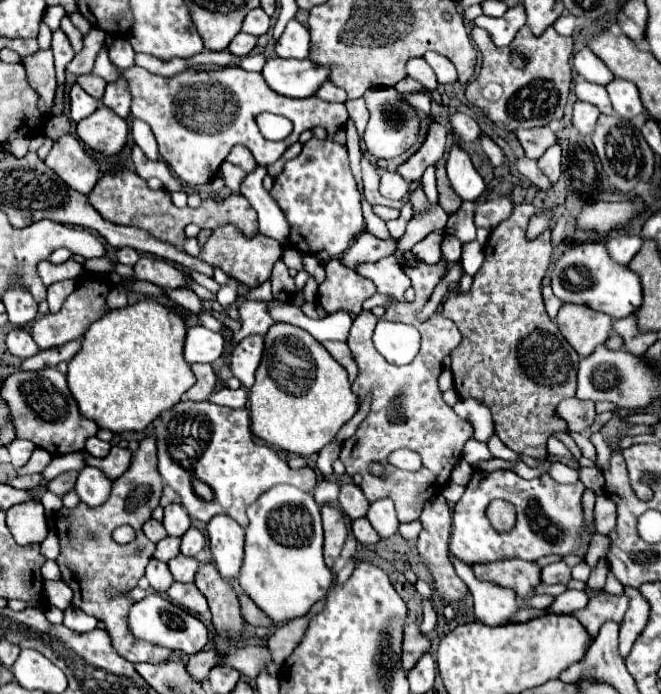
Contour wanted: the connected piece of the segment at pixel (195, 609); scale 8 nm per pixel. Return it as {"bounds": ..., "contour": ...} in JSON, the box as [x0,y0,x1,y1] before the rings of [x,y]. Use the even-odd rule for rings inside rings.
{"bounds":[167,582,209,614],"contour":[[[175,582],[169,590],[167,590],[167,596],[173,604],[193,612],[193,614],[205,614],[209,610],[207,606],[207,600],[205,596],[199,592],[199,588],[195,584],[181,584],[181,582]]]}

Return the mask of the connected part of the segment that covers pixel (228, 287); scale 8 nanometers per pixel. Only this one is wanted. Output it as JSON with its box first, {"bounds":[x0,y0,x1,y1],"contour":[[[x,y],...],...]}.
{"bounds":[213,268,239,322],"contour":[[[215,268],[215,276],[213,276],[219,284],[221,284],[221,290],[217,292],[217,302],[225,308],[225,314],[239,322],[239,312],[237,312],[237,306],[235,306],[235,288],[237,288],[237,282],[233,282],[231,278],[223,276],[223,272],[219,268]]]}

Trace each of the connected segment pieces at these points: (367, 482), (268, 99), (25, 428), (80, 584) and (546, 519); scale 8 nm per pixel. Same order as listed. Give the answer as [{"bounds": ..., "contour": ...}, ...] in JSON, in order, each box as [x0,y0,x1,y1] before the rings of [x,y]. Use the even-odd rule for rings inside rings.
[{"bounds":[341,256,473,522],"contour":[[[441,256],[437,264],[419,262],[417,266],[403,268],[403,272],[411,278],[411,286],[415,290],[413,302],[391,302],[383,318],[373,316],[371,312],[361,312],[351,326],[347,344],[349,350],[359,366],[357,380],[353,382],[353,392],[363,400],[367,394],[373,394],[371,412],[361,422],[357,432],[351,440],[345,440],[341,446],[341,462],[347,468],[347,474],[361,474],[361,490],[369,502],[377,502],[381,498],[391,498],[399,516],[399,522],[413,522],[419,520],[423,504],[431,498],[441,494],[451,478],[451,470],[461,460],[461,452],[465,442],[473,436],[473,426],[469,420],[459,418],[451,406],[447,406],[441,398],[441,390],[437,386],[437,378],[441,374],[443,358],[459,346],[461,332],[459,328],[449,322],[443,314],[433,314],[427,320],[419,320],[417,314],[429,300],[433,288],[441,282],[447,274],[447,260]],[[379,320],[393,320],[405,322],[419,330],[421,334],[421,350],[415,360],[407,366],[393,366],[389,364],[373,346],[373,330]],[[397,448],[415,450],[423,458],[423,466],[417,472],[405,472],[387,462],[387,456]],[[377,462],[385,468],[383,476],[375,476],[369,466]]]},{"bounds":[121,66,345,188],"contour":[[[131,66],[121,70],[121,76],[125,76],[129,86],[133,118],[141,118],[151,126],[161,160],[191,188],[211,182],[235,144],[247,146],[259,166],[269,166],[299,140],[301,132],[323,126],[329,134],[333,134],[343,128],[345,122],[345,104],[331,104],[317,96],[303,100],[281,96],[267,86],[261,74],[247,72],[239,66],[227,66],[227,86],[219,84],[219,80],[215,80],[207,70],[193,68],[171,78],[163,78],[153,76],[145,68]],[[261,112],[289,118],[293,122],[293,132],[277,142],[265,140],[255,122]]]},{"bounds":[1,368,99,456],"contour":[[[45,368],[41,372],[15,372],[11,374],[1,390],[3,400],[9,404],[17,438],[31,440],[35,446],[45,448],[53,456],[83,452],[85,440],[95,436],[99,426],[93,420],[81,416],[75,398],[69,392],[67,378],[57,368]]]},{"bounds":[55,438,171,664],"contour":[[[145,438],[139,442],[137,452],[133,454],[133,462],[129,470],[113,482],[111,496],[105,504],[91,508],[85,502],[79,502],[75,508],[61,508],[55,514],[55,534],[59,536],[61,552],[57,556],[57,564],[61,568],[61,580],[73,590],[73,606],[83,610],[89,616],[97,616],[105,624],[113,646],[117,652],[127,658],[129,662],[153,662],[161,664],[171,658],[169,648],[137,640],[127,626],[127,614],[131,604],[135,602],[129,598],[129,592],[137,586],[139,578],[145,572],[145,564],[151,560],[155,552],[155,544],[145,538],[141,526],[151,518],[151,512],[157,508],[163,480],[157,472],[157,446],[153,438]],[[117,526],[131,526],[135,530],[135,540],[129,544],[117,544],[111,538],[111,532]],[[107,586],[113,586],[121,592],[121,596],[109,600],[105,596]]]},{"bounds":[449,470,589,566],"contour":[[[475,470],[465,488],[463,498],[457,502],[453,510],[449,552],[471,566],[503,558],[539,560],[541,556],[547,554],[559,554],[559,556],[585,554],[589,538],[581,538],[583,490],[585,486],[581,482],[565,486],[555,482],[549,474],[543,474],[533,480],[523,480],[511,470],[493,470],[493,472]],[[497,499],[507,500],[515,506],[517,522],[509,532],[495,532],[495,528],[487,524],[485,508],[489,506],[491,500]]]}]

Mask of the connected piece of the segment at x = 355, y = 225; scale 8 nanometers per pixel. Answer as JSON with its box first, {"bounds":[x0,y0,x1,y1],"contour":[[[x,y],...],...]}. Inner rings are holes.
{"bounds":[271,138,365,258],"contour":[[[311,138],[307,144],[303,144],[303,152],[289,160],[285,170],[275,178],[271,196],[277,200],[293,228],[289,246],[299,252],[317,254],[327,250],[331,258],[337,258],[365,230],[361,214],[361,192],[349,166],[347,148],[339,142],[331,142],[329,138]],[[331,184],[335,184],[337,192],[343,190],[347,196],[331,196]],[[301,238],[305,244],[301,244]]]}

